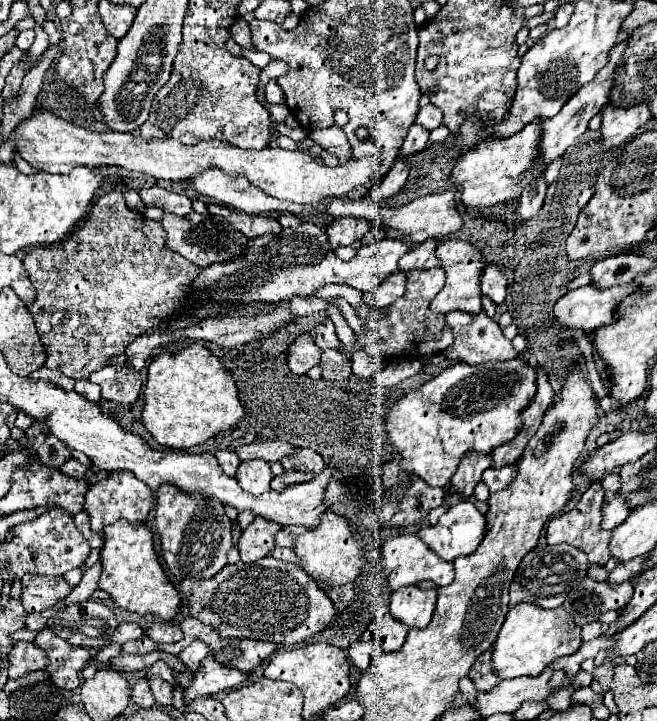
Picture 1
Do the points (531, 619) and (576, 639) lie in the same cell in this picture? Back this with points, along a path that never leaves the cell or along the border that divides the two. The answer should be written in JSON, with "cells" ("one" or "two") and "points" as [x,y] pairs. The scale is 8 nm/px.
{"cells":"one","points":[[549,640]]}

